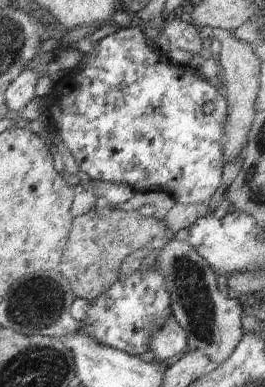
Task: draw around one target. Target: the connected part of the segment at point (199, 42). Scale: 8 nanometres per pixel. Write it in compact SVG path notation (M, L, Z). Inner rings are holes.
M176 19L168 22L164 32L168 36L172 49L180 48L192 54L208 50L207 39L194 25Z

